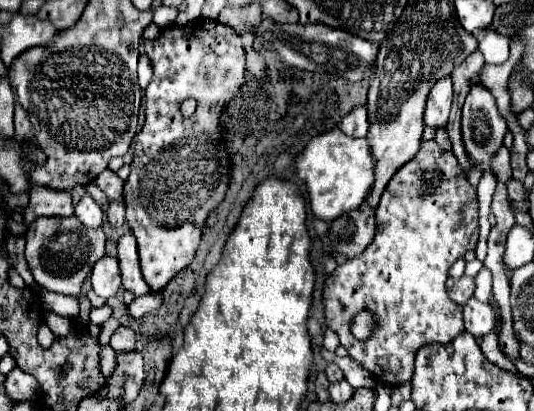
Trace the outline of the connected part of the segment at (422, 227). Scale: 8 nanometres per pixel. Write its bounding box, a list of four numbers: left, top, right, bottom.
[324,140,478,386]

